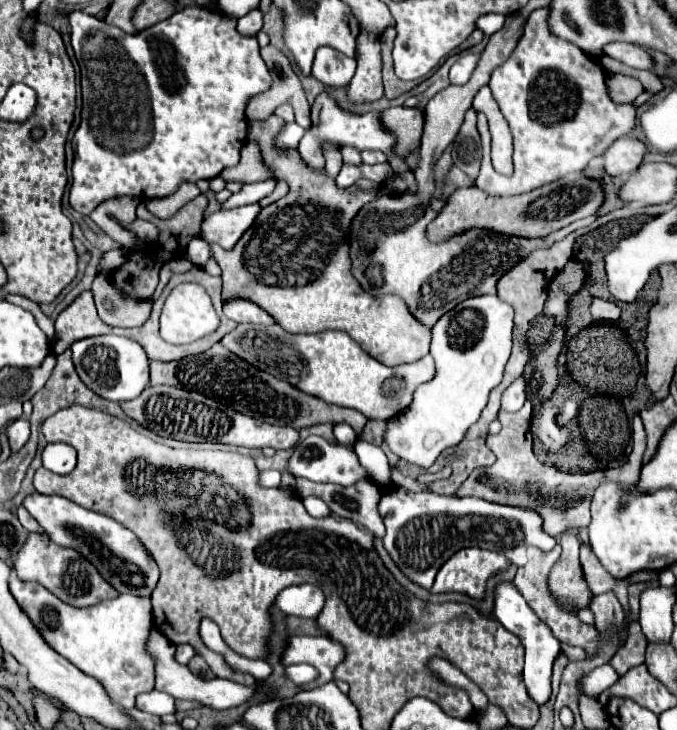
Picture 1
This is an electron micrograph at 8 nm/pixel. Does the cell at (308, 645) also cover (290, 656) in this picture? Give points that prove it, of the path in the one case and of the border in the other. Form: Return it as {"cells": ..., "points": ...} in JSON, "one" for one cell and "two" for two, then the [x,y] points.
{"cells":"one","points":[[301,652]]}

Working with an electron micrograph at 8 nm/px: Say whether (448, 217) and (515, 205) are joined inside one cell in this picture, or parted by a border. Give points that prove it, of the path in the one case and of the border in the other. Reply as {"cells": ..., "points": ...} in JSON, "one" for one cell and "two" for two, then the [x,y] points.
{"cells":"one","points":[[485,205],[499,207]]}

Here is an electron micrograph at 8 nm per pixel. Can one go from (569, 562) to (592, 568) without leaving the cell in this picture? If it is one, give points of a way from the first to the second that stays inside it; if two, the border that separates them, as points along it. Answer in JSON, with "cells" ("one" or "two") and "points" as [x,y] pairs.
{"cells":"two","points":[[581,542],[581,568],[583,569],[583,574],[585,580],[587,581],[587,586],[589,587],[589,590],[591,591],[592,595]]}

